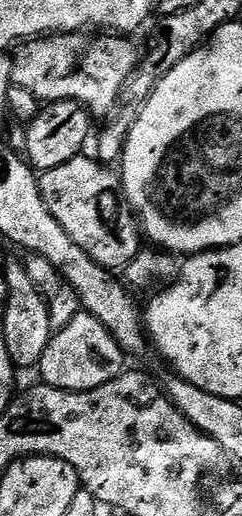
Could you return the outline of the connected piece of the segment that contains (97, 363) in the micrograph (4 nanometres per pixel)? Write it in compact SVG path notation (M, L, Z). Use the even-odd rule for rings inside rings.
M82 311L75 315L75 319L71 319L71 323L67 323L67 327L56 330L47 343L47 351L43 351L39 366L40 380L68 393L91 391L95 387L103 387L103 383L111 383L111 379L126 372L125 360L127 354L119 347L112 331L103 327L99 319Z

